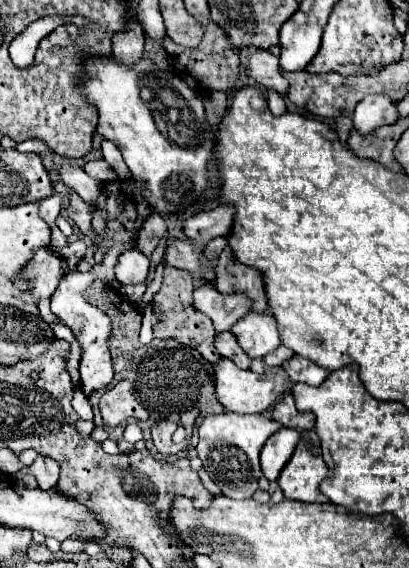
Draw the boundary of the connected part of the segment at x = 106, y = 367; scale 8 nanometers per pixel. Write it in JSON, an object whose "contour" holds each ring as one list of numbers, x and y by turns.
{"contour":[[96,265,88,273,70,271,58,285,56,293,50,297,50,311,58,315,70,329,74,329,76,339,82,345,82,359,80,359,80,377,82,377,82,391,88,397,92,391,106,387,112,381,114,367,108,353,108,335,110,335,110,319,100,309,92,307,84,299,84,291,96,281]]}

